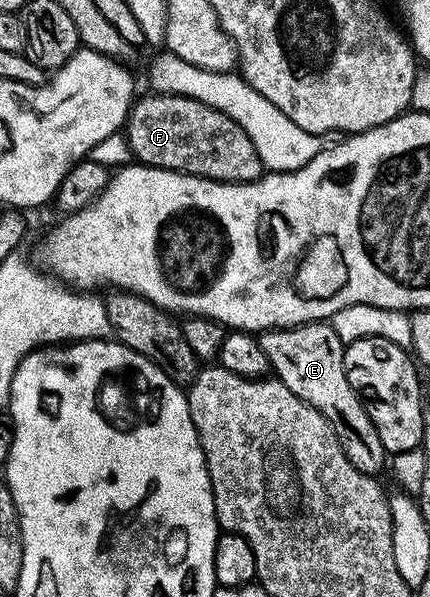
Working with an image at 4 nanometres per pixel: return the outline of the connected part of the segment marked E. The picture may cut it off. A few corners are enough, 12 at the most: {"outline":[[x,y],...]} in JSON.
{"outline":[[332,324],[261,333],[273,375],[324,414],[348,462],[388,454]]}

